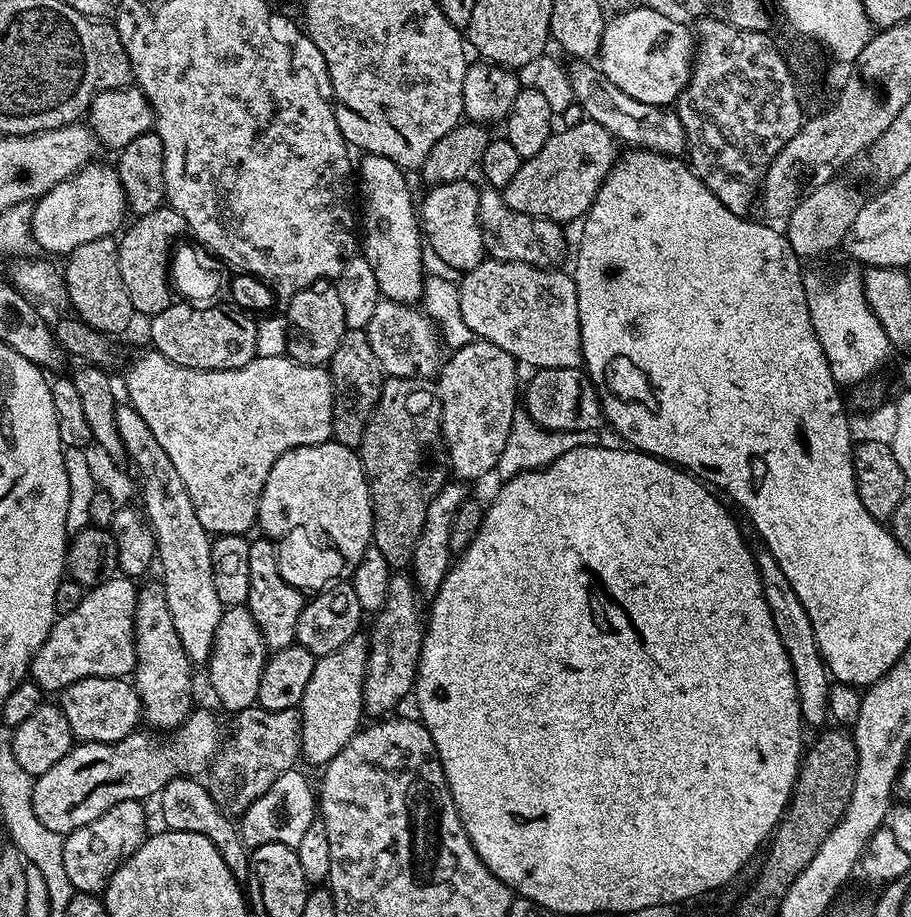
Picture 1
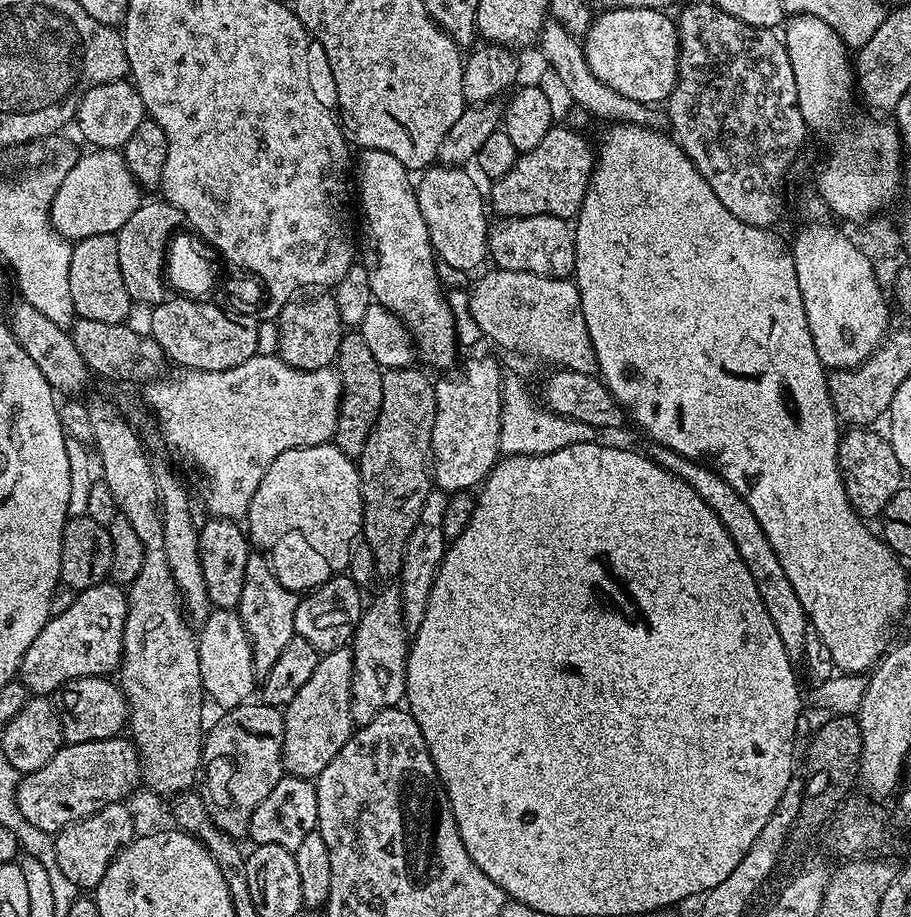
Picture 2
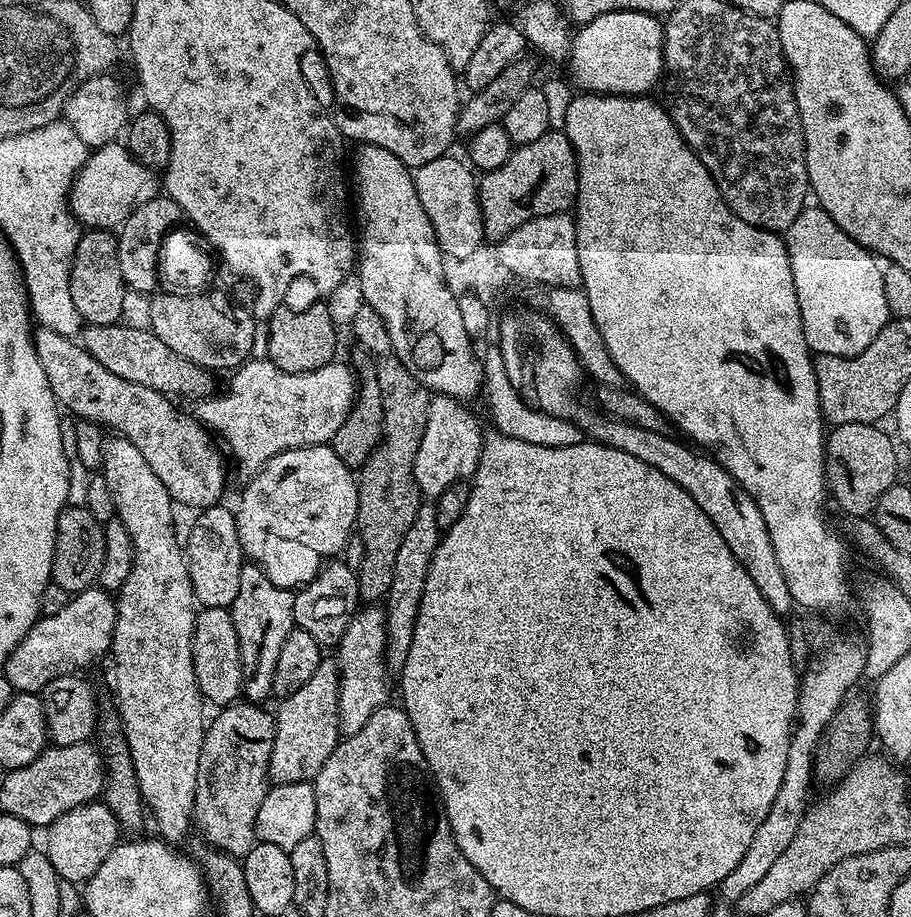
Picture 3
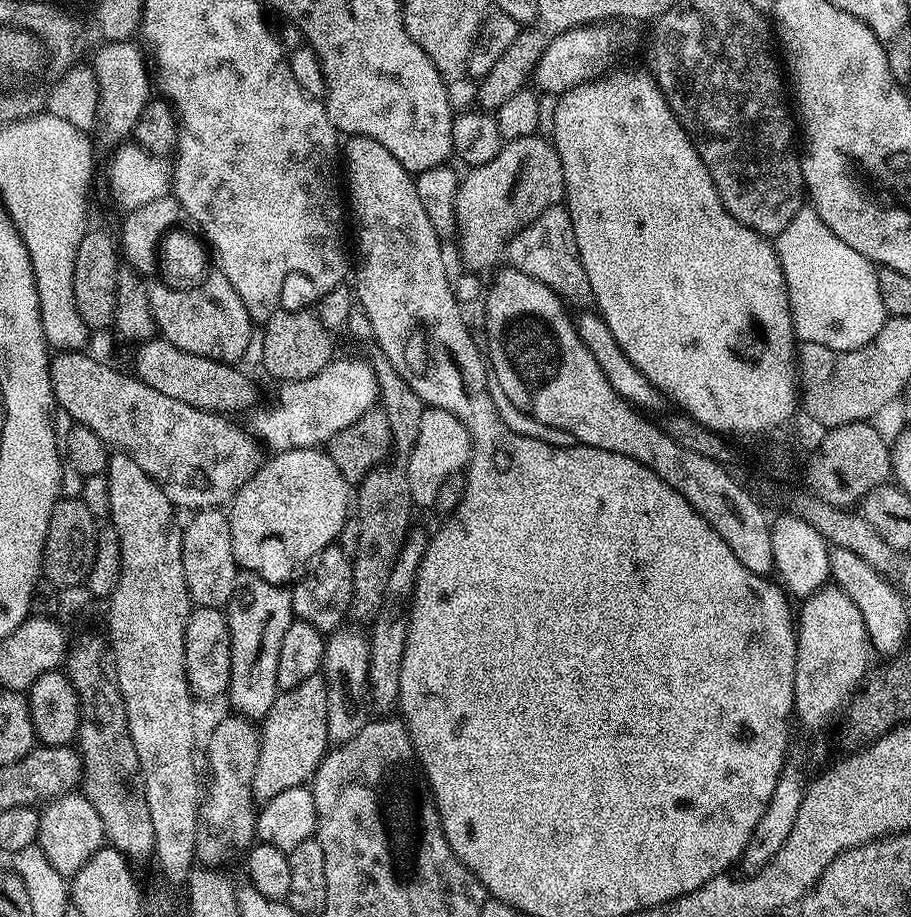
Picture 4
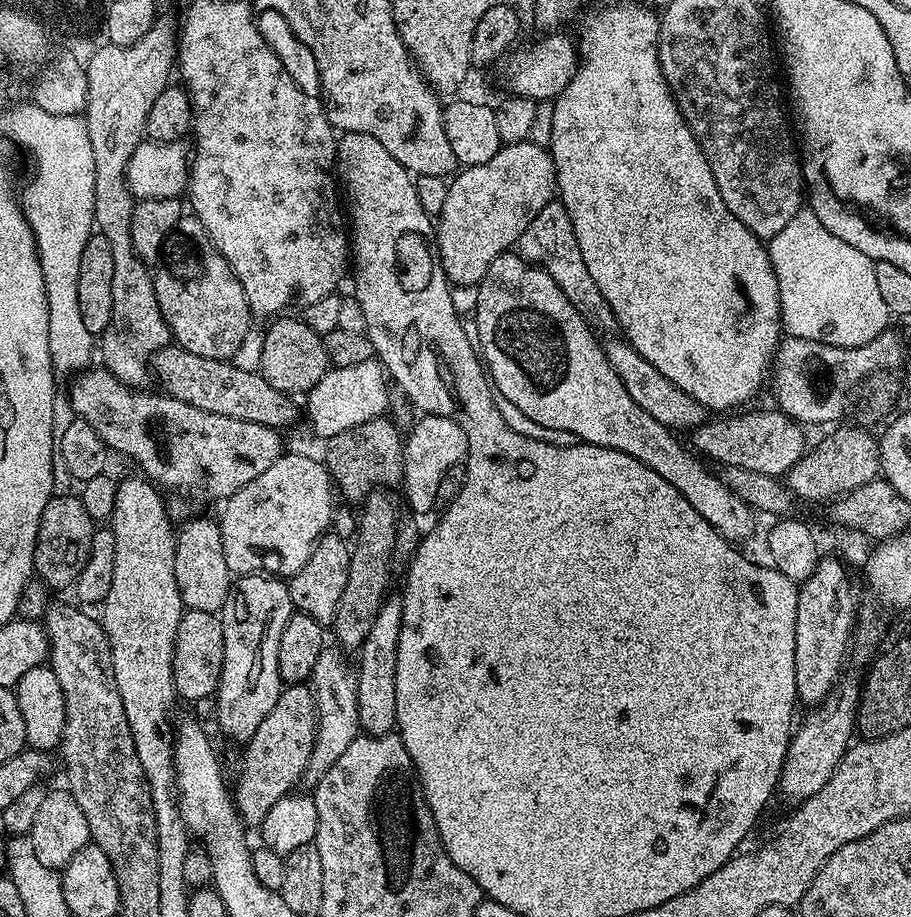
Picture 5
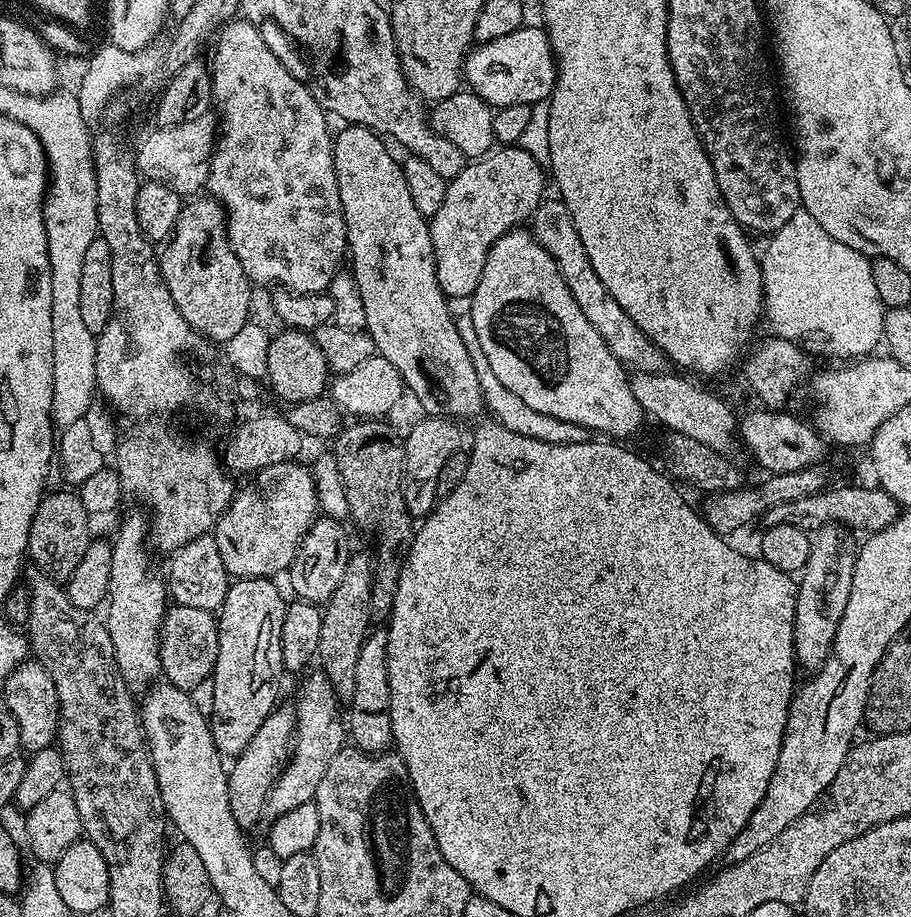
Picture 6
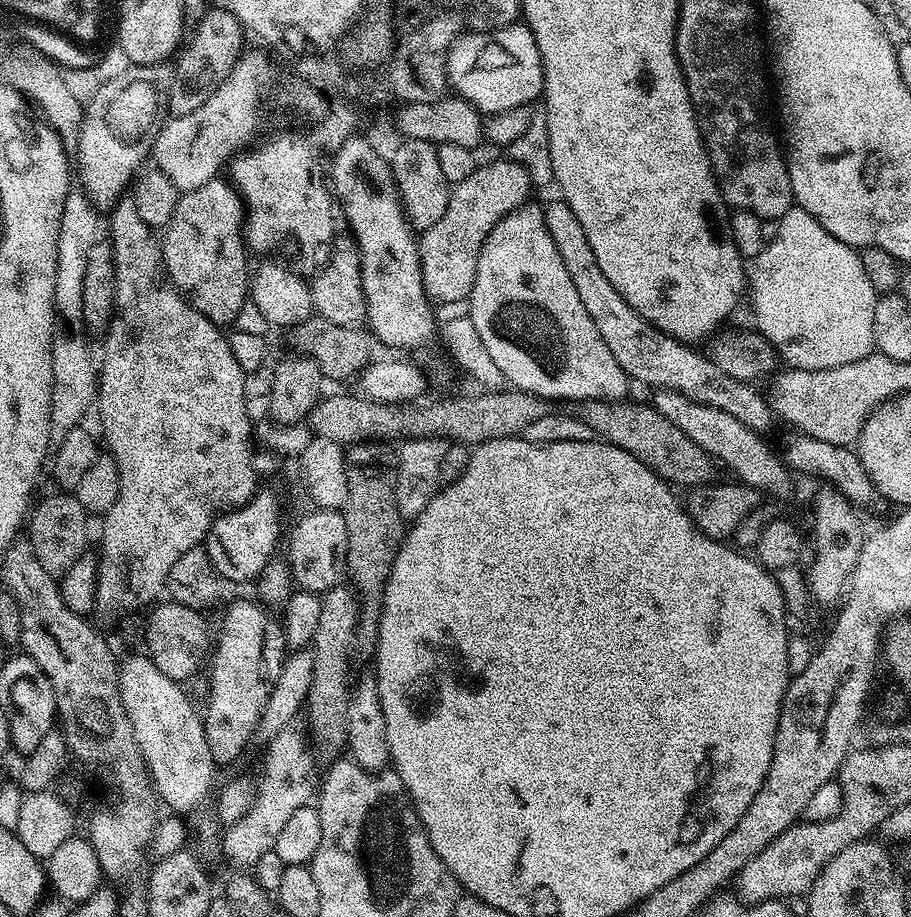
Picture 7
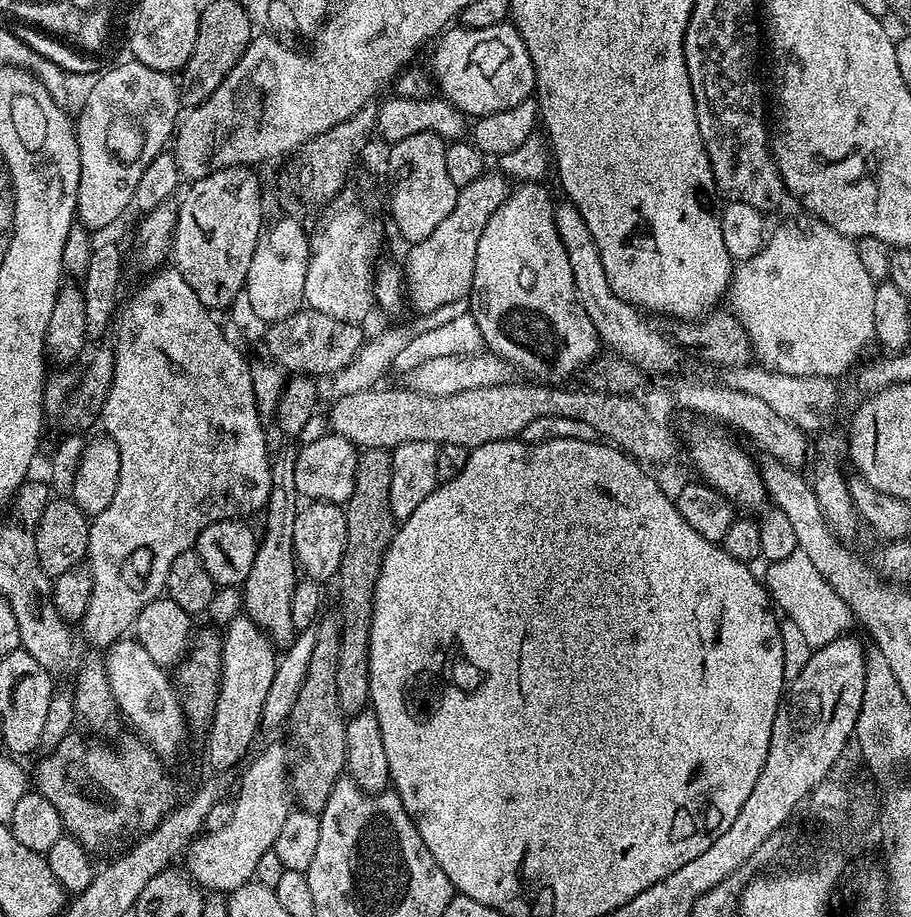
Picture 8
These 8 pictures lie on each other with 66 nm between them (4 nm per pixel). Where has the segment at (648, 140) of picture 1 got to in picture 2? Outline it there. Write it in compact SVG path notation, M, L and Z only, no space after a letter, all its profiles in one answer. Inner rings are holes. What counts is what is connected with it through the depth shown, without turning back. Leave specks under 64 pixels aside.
M547 19L541 28L538 38L540 52L546 60L545 64L569 88L573 103L580 109L584 108L592 115L608 120L607 122L636 124L640 127L653 127L657 122L656 110L647 104L634 102L611 90L605 83L599 83L586 62L581 41L572 36L554 19Z

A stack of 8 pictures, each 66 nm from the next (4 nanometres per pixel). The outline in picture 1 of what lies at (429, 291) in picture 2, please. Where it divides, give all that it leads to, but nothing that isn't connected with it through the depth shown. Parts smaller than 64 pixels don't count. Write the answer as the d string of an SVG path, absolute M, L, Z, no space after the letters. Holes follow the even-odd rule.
M368 154L363 159L358 164L358 188L364 191L362 254L374 269L374 278L383 299L415 305L424 295L426 279L426 244L422 239L417 201L412 201L412 192L404 177L407 176L405 169L390 162L390 158Z

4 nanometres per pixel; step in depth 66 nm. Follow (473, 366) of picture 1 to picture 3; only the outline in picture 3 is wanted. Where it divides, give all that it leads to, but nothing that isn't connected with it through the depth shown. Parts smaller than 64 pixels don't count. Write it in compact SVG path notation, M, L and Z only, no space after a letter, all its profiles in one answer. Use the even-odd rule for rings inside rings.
M433 395L428 401L426 434L422 434L422 446L414 458L414 478L424 498L435 498L446 490L446 486L467 481L475 476L478 458L486 435L480 429L480 420L471 412L469 405L452 396Z

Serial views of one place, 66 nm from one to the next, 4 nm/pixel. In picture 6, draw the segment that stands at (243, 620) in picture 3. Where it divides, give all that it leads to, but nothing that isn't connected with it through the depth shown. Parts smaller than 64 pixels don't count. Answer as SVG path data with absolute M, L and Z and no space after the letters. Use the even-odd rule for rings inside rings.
M262 576L233 579L228 585L224 604L218 609L218 662L210 681L212 708L216 711L216 717L213 715L210 723L214 746L218 746L220 755L225 758L235 758L239 752L246 750L250 738L258 734L258 726L266 722L279 701L276 699L280 696L280 679L286 676L280 641L286 599L276 582L275 579Z

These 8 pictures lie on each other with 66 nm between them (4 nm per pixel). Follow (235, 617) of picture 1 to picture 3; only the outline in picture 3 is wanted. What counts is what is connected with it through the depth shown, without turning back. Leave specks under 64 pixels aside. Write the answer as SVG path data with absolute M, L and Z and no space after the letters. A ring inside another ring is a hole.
M201 607L197 611L192 639L192 657L200 694L209 705L227 706L241 699L244 686L242 658L238 646L238 630L234 630L232 613L229 609Z

